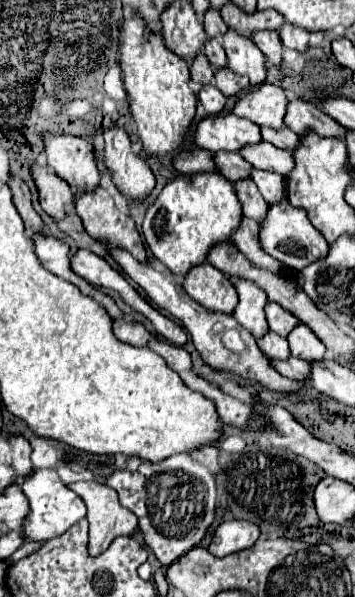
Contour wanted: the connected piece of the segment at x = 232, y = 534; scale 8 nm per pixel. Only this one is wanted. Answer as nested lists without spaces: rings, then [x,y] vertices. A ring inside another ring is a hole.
[[[226,520],[216,528],[208,550],[216,558],[224,558],[232,552],[250,548],[258,540],[258,536],[260,528],[256,524],[246,520]]]

